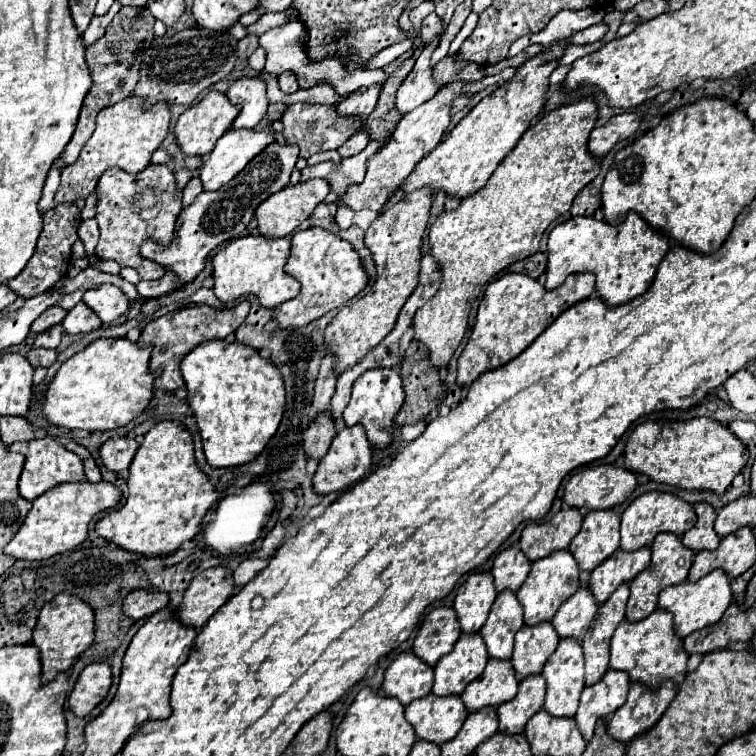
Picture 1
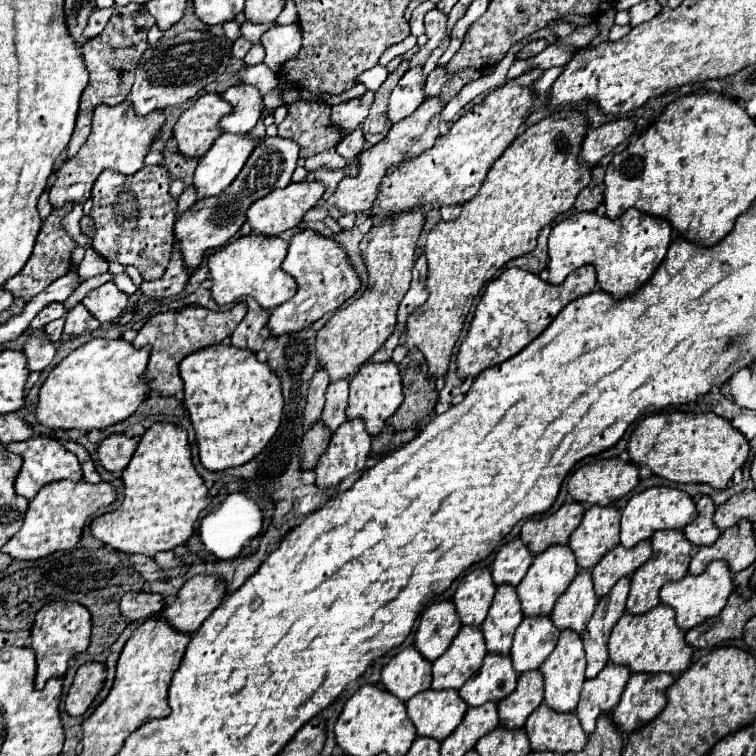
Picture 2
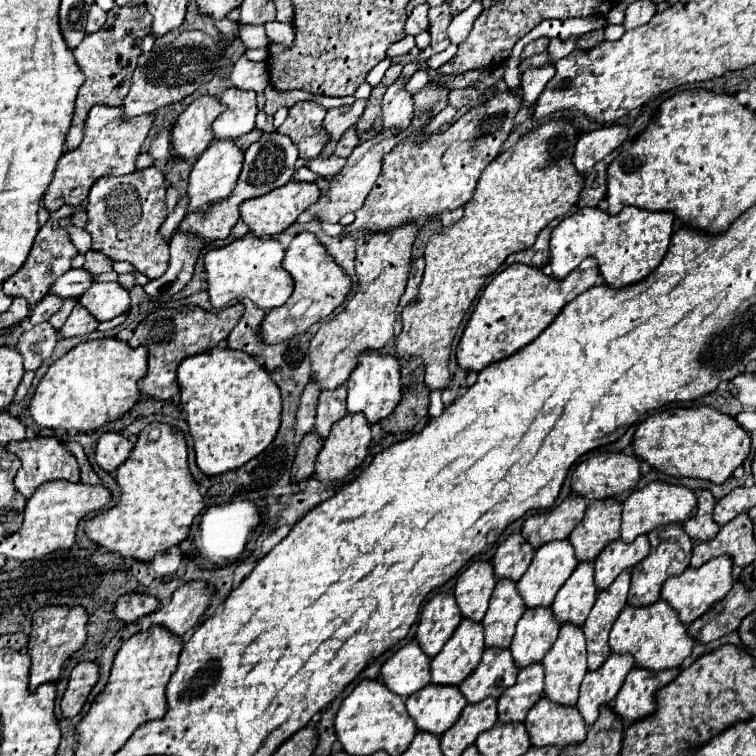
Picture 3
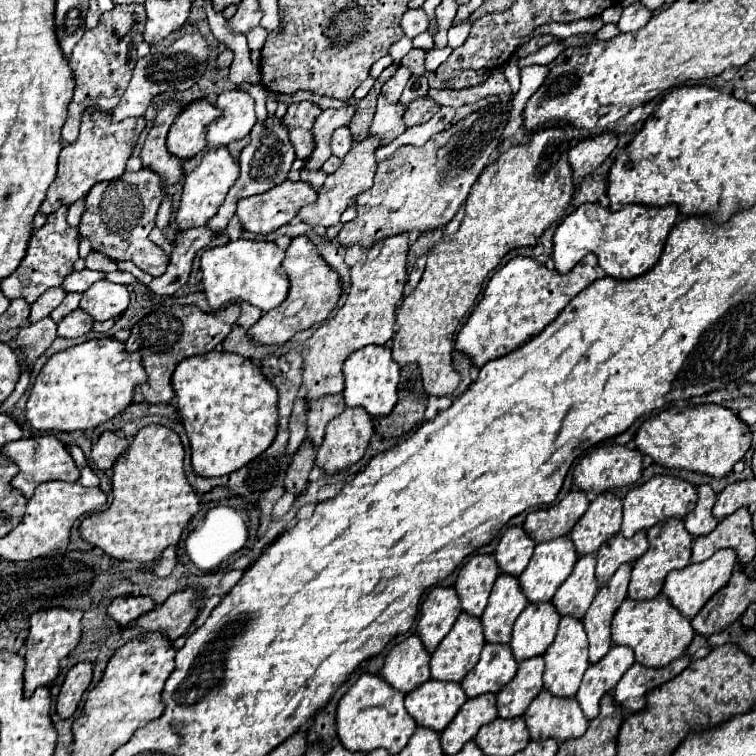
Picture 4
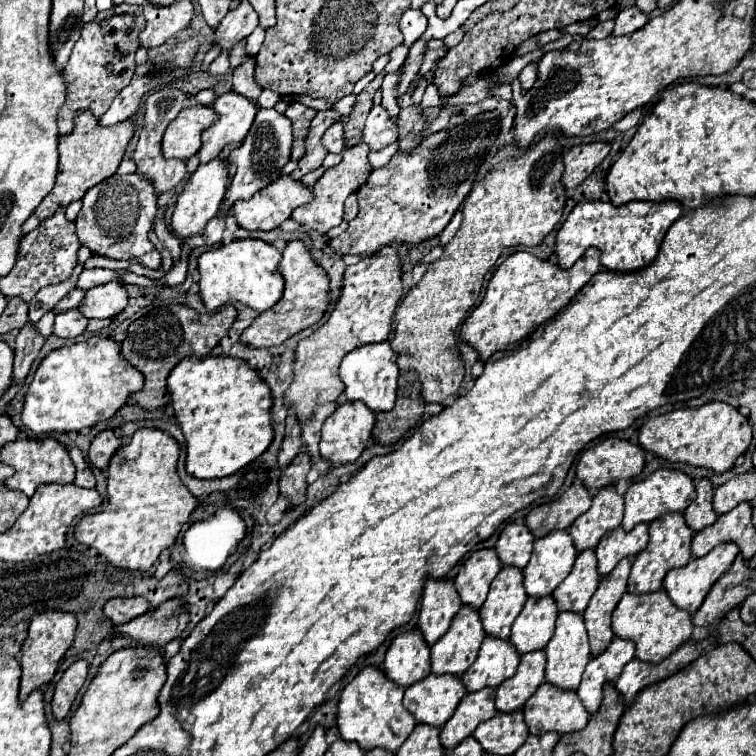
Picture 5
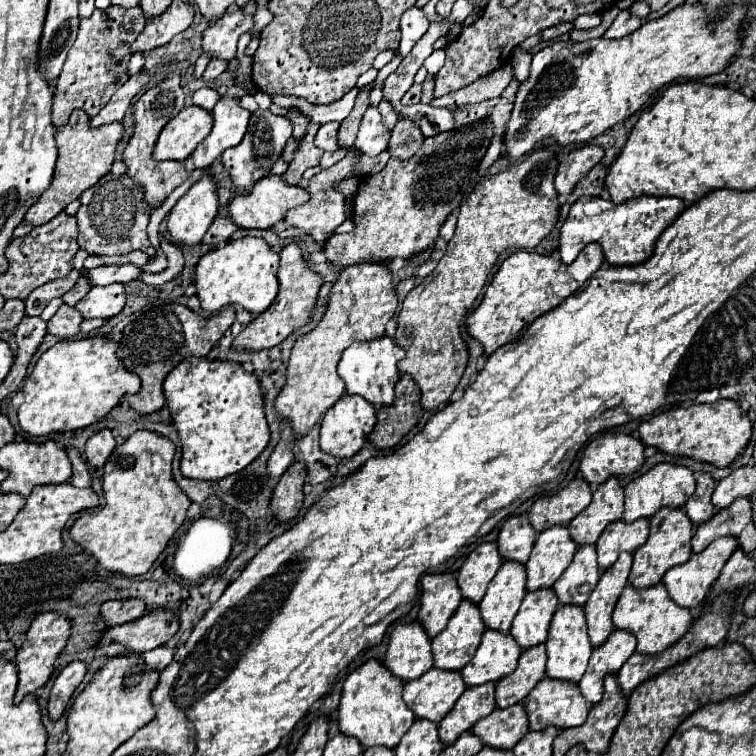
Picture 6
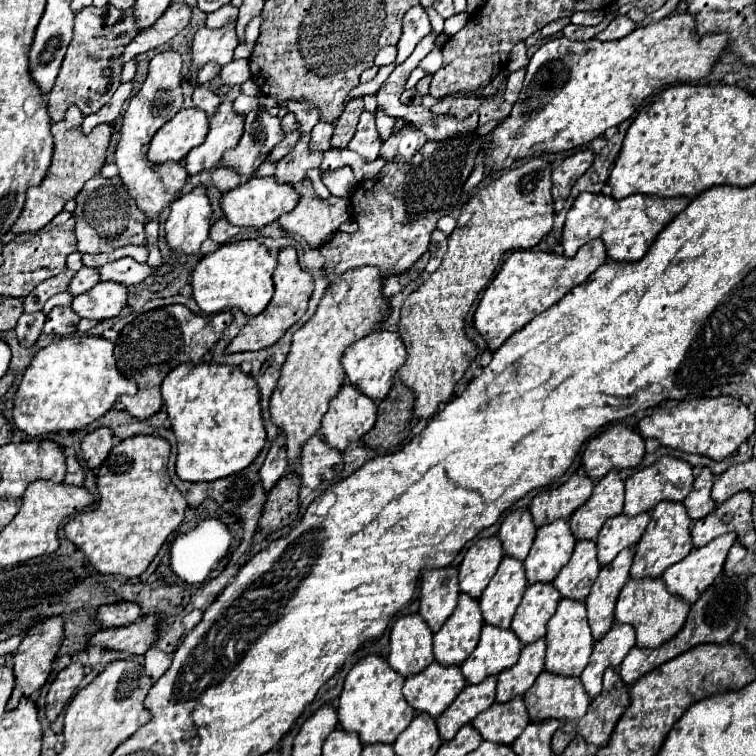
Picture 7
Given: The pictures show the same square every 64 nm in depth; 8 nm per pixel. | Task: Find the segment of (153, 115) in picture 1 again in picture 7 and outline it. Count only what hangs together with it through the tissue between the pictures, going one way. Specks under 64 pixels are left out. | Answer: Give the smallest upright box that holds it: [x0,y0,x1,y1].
[10,106,112,234]

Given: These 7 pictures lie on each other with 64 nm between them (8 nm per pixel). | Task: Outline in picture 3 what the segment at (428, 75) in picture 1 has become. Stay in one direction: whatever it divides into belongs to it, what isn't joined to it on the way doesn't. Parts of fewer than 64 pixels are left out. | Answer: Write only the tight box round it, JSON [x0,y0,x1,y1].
[382,82,412,132]

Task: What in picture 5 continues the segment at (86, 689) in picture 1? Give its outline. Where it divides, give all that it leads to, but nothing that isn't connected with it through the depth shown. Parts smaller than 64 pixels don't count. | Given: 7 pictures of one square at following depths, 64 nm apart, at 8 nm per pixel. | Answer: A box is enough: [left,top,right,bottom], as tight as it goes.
[52,660,88,720]

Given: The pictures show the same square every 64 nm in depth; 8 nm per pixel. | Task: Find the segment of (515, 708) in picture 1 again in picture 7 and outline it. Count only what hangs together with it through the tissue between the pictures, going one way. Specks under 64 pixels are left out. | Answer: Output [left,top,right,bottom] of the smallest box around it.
[496,638,546,702]

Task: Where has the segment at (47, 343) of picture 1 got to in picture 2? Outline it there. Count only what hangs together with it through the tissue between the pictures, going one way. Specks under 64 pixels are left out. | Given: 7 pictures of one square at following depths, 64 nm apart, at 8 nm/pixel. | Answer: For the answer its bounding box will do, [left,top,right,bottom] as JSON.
[46,316,66,342]

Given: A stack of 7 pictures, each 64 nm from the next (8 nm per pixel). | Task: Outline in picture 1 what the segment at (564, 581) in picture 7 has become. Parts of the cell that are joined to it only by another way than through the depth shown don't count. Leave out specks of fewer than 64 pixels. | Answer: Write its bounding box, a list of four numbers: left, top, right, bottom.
[552,584,598,640]

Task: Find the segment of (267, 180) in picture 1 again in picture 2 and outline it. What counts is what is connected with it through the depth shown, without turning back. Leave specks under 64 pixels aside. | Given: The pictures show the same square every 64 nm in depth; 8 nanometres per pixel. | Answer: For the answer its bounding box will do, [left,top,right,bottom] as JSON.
[176,138,298,270]

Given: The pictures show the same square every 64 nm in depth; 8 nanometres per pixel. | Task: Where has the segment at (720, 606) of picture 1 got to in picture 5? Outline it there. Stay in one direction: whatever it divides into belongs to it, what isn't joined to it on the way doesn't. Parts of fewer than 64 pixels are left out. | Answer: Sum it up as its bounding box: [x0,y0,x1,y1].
[664,544,736,612]

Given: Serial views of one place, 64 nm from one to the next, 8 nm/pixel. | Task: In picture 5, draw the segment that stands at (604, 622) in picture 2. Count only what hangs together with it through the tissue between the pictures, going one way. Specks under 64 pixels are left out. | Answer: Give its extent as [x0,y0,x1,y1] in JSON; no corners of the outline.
[584,558,632,656]

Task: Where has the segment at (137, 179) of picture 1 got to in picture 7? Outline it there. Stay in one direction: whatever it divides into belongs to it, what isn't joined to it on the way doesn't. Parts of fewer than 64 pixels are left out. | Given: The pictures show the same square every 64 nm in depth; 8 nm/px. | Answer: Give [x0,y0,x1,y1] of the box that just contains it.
[74,176,146,254]

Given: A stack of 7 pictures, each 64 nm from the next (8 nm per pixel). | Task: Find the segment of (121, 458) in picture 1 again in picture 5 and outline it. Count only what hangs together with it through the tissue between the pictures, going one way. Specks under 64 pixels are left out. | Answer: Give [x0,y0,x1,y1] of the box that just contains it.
[88,430,122,468]

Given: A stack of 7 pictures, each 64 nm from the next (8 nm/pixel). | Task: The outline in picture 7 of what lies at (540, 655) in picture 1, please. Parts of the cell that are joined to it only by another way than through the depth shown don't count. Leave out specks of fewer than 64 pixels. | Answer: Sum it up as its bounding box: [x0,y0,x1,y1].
[512,582,560,644]

